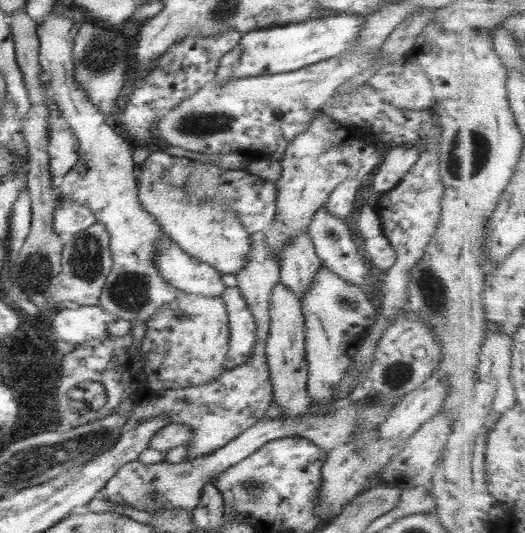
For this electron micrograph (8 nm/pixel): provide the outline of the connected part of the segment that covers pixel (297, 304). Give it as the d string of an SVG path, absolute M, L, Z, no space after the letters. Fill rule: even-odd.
M278 282L270 296L271 324L265 345L265 354L270 381L274 390L273 401L286 415L296 417L298 413L308 411L311 399L307 394L308 364L305 352L305 317L301 300L287 285Z

